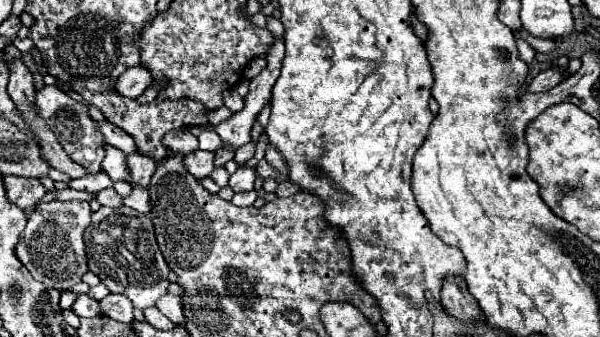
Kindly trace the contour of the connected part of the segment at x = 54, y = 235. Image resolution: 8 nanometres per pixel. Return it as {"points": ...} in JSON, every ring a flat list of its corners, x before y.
{"points":[[56,201,56,203,40,203,30,215,24,229,24,237,16,243,18,259,30,269,36,281,46,283,58,291,64,291,76,283,80,283,82,275,88,271,86,251,84,251,84,231,90,221,90,203,86,201]]}

